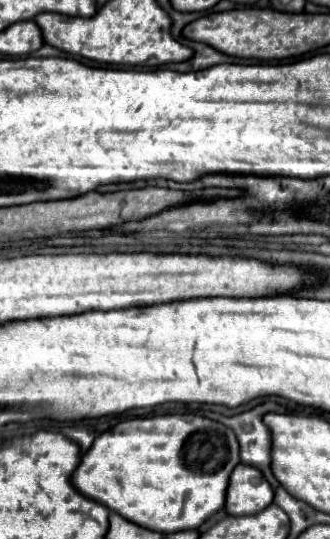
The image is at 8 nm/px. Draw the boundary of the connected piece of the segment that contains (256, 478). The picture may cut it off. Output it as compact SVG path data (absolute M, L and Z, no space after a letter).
M238 465L232 471L224 511L228 515L254 515L272 503L272 489L264 481L258 469L250 465Z

